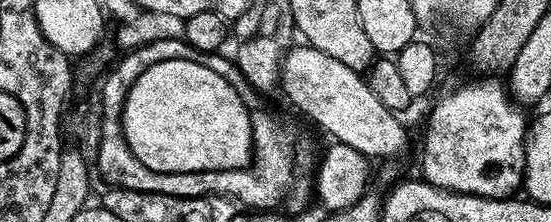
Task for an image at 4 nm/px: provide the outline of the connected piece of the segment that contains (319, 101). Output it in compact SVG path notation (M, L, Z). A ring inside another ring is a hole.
M308 46L290 47L280 64L280 91L306 116L314 120L336 143L346 144L372 159L397 155L407 142L400 117L372 94L368 81L343 62L327 58Z

